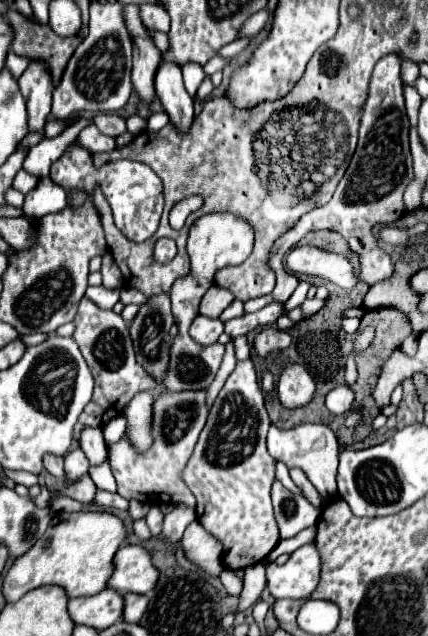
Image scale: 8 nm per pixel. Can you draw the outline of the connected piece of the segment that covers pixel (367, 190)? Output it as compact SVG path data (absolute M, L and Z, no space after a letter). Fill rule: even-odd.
M386 54L380 58L380 62L374 66L372 78L370 78L370 88L368 96L362 108L362 120L360 120L360 138L358 138L358 148L352 156L352 162L340 180L332 200L320 208L314 208L312 212L304 214L294 228L290 228L286 234L282 234L270 254L270 266L276 272L276 286L274 292L262 298L254 298L244 302L244 312L258 312L272 300L286 302L292 292L298 286L298 278L290 276L284 270L284 256L288 250L298 244L300 238L304 238L308 232L314 230L336 230L340 232L350 248L360 254L362 258L362 280L368 284L380 284L386 282L394 276L394 268L390 258L386 256L384 250L378 250L376 236L372 234L372 228L382 224L388 226L396 222L406 210L402 204L402 192L406 184L412 180L412 158L410 158L410 148L408 148L408 116L404 108L404 98L402 98L402 80L400 80L400 60L396 54Z

